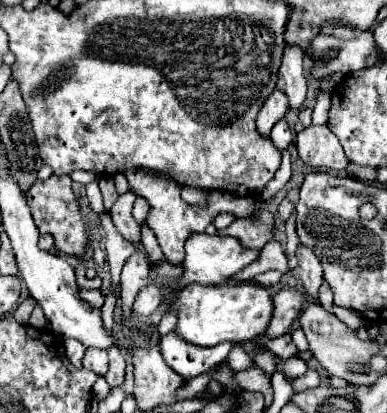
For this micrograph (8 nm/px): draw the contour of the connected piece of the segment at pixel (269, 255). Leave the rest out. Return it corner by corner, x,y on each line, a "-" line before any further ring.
275,238
267,240
267,244
259,252
259,258
245,268
243,280
251,280
251,278
255,278
255,274
263,274
267,270
277,270
283,276
291,276
287,256
285,256
285,252
281,250
281,246
279,246
279,242

